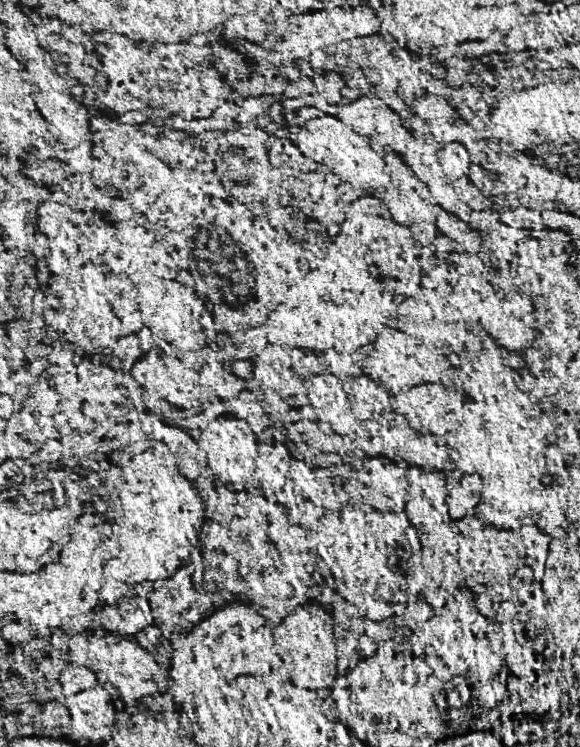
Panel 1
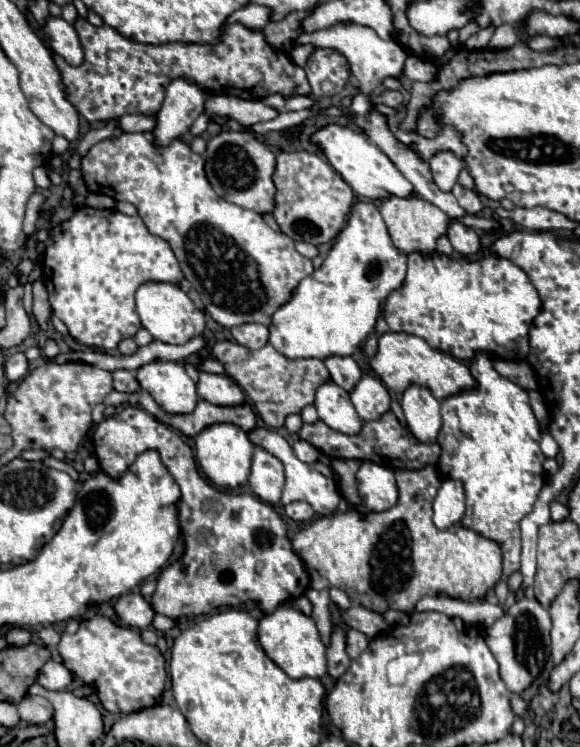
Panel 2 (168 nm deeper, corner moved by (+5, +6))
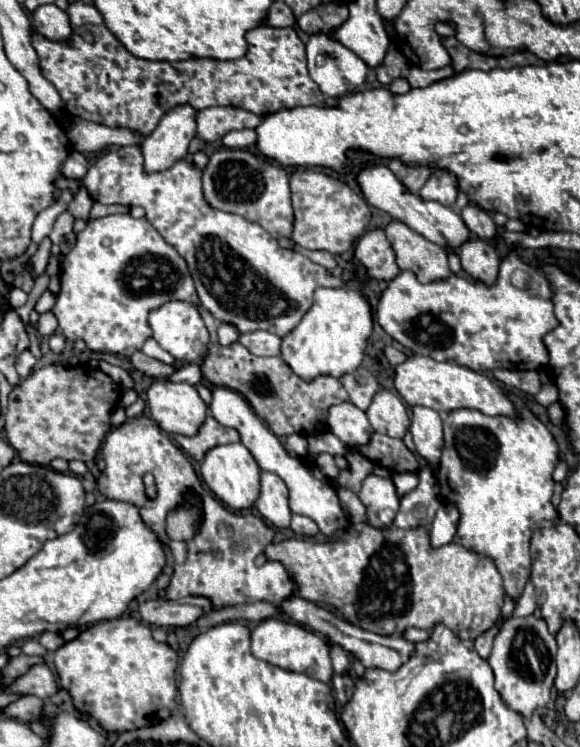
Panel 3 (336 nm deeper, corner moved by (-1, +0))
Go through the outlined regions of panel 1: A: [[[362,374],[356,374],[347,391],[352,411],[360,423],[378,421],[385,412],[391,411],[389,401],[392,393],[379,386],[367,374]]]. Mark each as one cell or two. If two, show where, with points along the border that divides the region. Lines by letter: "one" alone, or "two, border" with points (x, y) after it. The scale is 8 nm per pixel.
A: one

